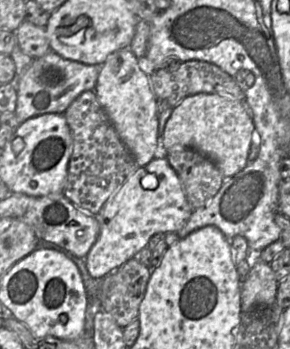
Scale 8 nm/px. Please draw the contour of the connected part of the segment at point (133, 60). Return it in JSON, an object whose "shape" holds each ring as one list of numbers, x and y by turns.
{"shape":[[129,47,117,50,107,57,99,73,94,93,138,167,147,165,154,159,157,148,157,98,151,90,148,75,139,67,138,59]]}

